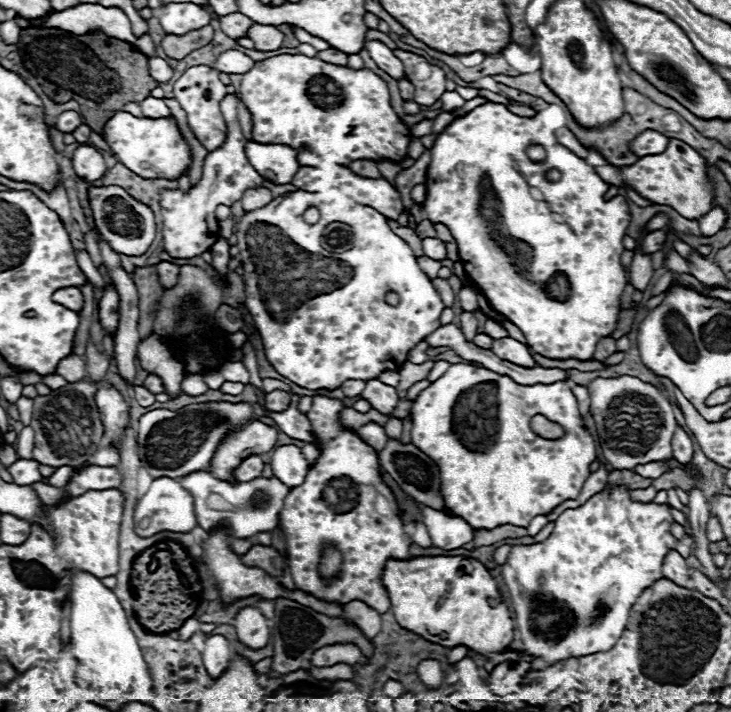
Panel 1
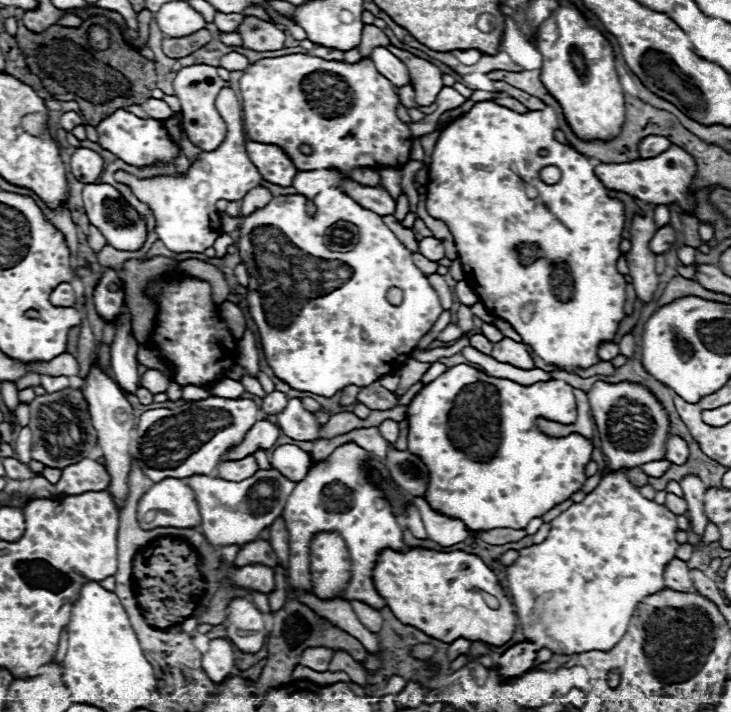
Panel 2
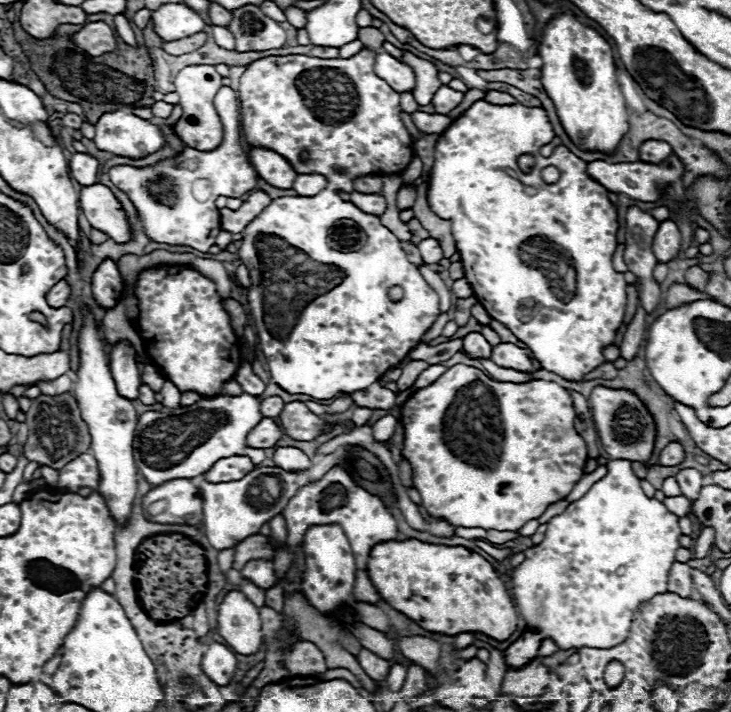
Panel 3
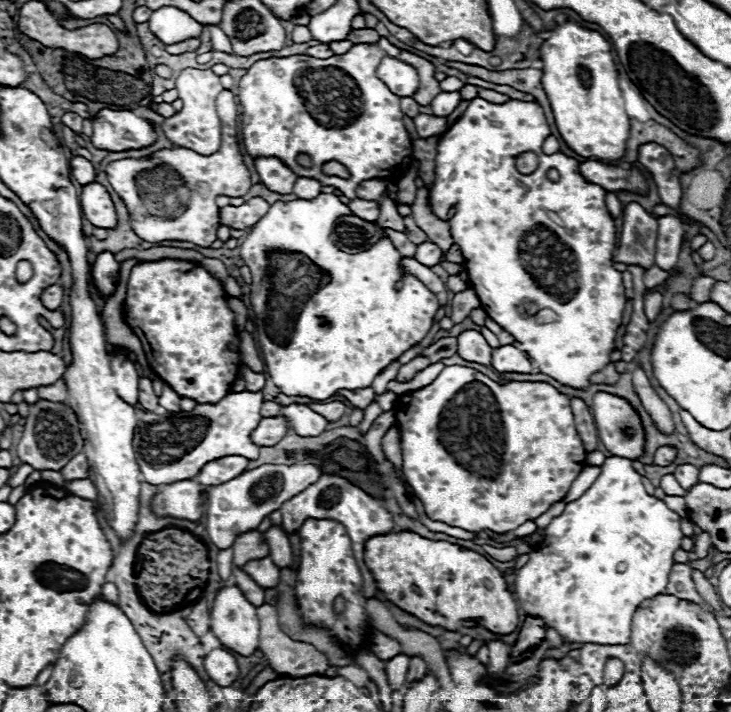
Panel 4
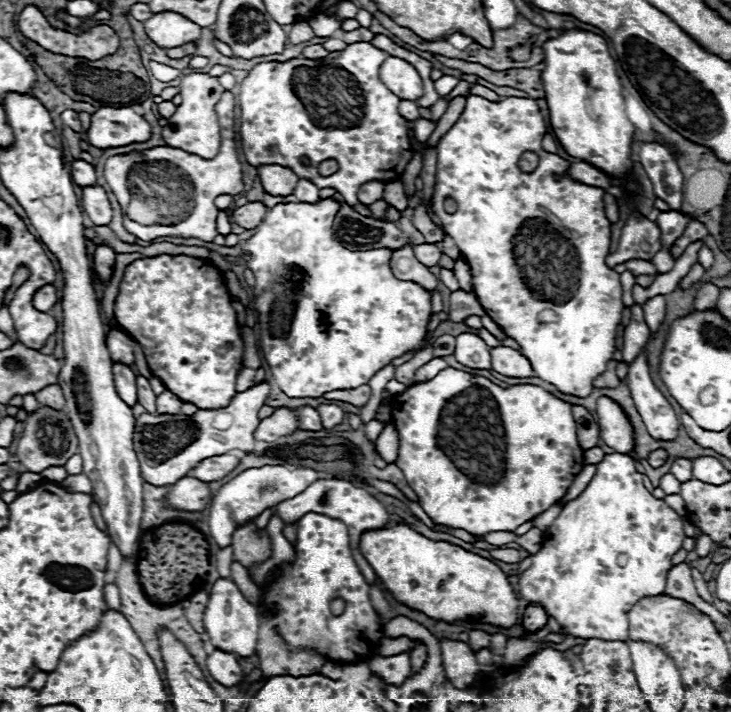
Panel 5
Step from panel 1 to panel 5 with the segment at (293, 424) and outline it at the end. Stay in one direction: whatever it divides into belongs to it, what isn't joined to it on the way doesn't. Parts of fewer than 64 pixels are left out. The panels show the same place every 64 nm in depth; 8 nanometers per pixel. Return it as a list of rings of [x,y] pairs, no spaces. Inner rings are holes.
[[[302,406],[302,408],[294,408],[294,410],[298,416],[298,428],[300,430],[310,430],[310,432],[322,430],[320,414],[312,406]]]

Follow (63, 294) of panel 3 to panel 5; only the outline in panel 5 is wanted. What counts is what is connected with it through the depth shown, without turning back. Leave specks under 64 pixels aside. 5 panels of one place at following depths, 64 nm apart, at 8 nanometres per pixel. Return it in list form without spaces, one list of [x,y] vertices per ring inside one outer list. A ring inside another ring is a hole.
[[[46,284],[46,286],[42,286],[42,288],[40,288],[40,290],[34,294],[34,308],[50,312],[50,310],[54,308],[56,300],[58,300],[56,288],[54,288],[52,284]]]

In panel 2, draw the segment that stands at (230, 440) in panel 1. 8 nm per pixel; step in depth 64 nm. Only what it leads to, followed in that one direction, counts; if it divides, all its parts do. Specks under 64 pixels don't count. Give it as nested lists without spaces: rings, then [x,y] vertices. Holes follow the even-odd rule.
[[[260,420],[246,432],[244,440],[238,446],[226,450],[226,454],[222,456],[222,462],[224,460],[246,458],[256,450],[268,450],[268,448],[272,448],[276,444],[278,436],[280,436],[280,430],[278,430],[276,424],[272,424],[268,420]]]

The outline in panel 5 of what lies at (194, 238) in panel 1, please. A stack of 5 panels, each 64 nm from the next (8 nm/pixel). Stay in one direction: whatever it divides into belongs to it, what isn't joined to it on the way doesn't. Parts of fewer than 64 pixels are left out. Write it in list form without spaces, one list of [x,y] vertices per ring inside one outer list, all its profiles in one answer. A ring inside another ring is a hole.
[[[228,90],[216,104],[222,146],[220,152],[210,160],[170,146],[130,152],[106,160],[104,178],[118,198],[122,210],[128,212],[126,216],[130,220],[124,220],[124,226],[130,234],[148,242],[162,236],[212,242],[218,236],[216,218],[220,210],[214,206],[214,198],[220,194],[236,196],[244,190],[244,174],[234,140],[234,104],[234,94]]]

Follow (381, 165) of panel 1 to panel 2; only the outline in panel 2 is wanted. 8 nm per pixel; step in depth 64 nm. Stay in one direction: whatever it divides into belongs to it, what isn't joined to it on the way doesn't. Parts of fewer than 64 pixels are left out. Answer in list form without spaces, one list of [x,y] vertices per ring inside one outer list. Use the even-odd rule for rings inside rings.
[[[384,166],[384,168],[378,168],[378,174],[382,178],[382,186],[390,192],[392,198],[398,198],[402,194],[402,188],[400,188],[400,178],[402,178],[402,170],[400,168],[390,168],[390,166]]]

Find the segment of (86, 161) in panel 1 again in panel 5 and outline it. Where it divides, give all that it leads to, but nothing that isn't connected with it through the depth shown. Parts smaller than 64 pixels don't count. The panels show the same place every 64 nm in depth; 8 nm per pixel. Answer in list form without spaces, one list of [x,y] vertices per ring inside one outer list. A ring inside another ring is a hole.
[[[72,160],[72,178],[78,186],[94,186],[96,184],[96,172],[94,166],[84,160]]]

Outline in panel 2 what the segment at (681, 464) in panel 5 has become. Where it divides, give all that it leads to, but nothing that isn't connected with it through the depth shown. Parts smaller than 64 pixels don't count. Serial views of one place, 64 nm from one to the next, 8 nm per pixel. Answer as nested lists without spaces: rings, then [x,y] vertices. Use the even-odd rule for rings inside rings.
[[[686,476],[680,482],[682,490],[684,490],[684,498],[688,502],[688,520],[690,520],[690,528],[694,534],[698,534],[700,538],[704,536],[704,528],[708,524],[708,518],[704,514],[704,484],[700,482],[700,478],[696,476]]]

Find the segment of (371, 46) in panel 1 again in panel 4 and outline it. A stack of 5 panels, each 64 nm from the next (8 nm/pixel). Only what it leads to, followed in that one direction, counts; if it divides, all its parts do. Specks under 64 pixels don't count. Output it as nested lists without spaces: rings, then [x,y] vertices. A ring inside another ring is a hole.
[[[384,56],[376,68],[376,74],[398,96],[414,96],[414,92],[418,90],[416,70],[398,58]]]

